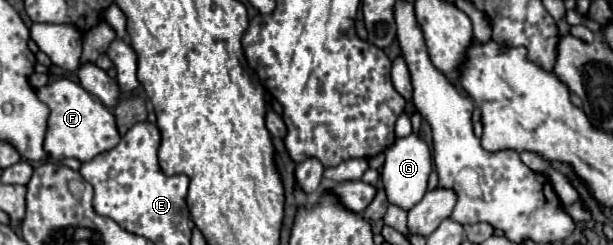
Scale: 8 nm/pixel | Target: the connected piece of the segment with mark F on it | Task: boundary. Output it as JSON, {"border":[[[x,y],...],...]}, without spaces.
{"border":[[[59,79],[37,89],[37,95],[51,111],[47,119],[47,133],[45,133],[43,149],[53,161],[75,157],[81,163],[85,163],[101,153],[111,151],[119,143],[119,133],[115,127],[113,111],[109,111],[97,97],[87,93],[79,83],[73,83],[69,79]]]}

